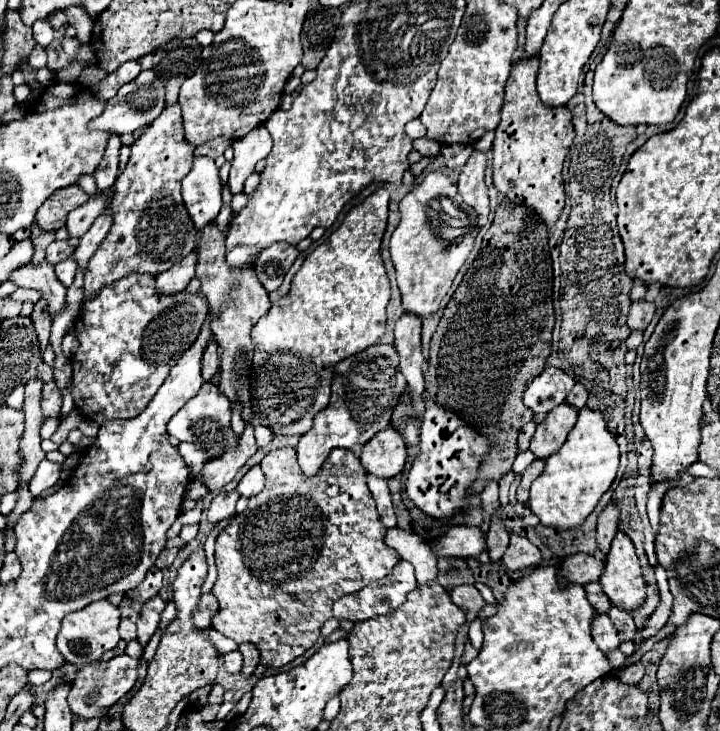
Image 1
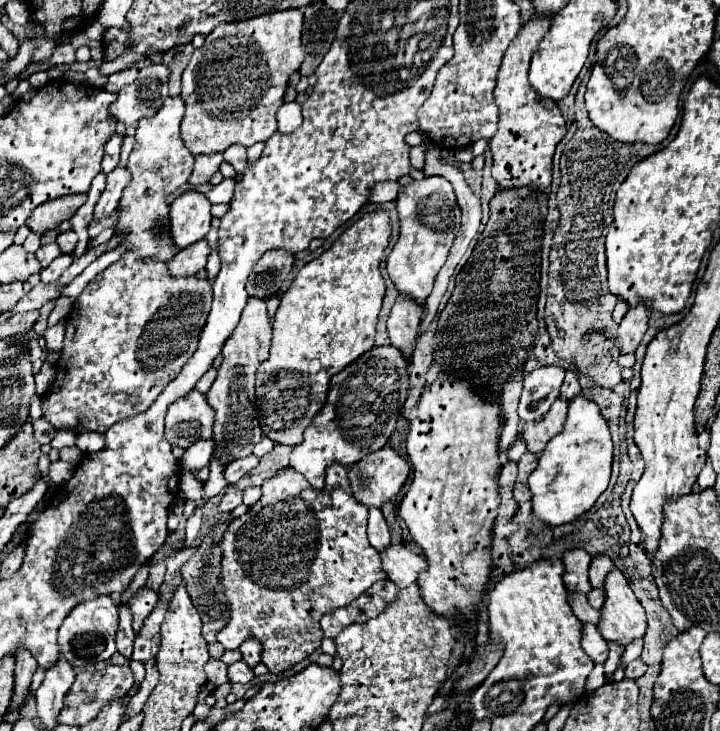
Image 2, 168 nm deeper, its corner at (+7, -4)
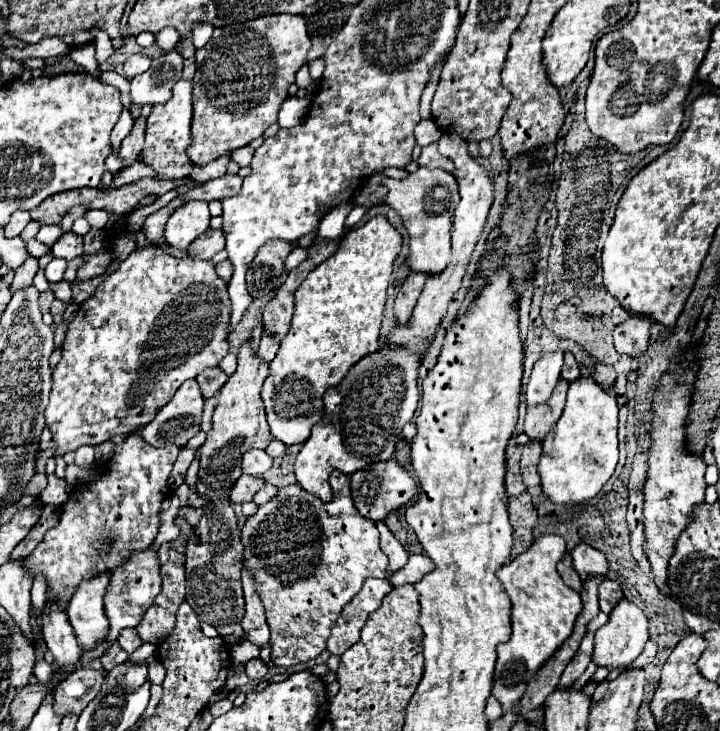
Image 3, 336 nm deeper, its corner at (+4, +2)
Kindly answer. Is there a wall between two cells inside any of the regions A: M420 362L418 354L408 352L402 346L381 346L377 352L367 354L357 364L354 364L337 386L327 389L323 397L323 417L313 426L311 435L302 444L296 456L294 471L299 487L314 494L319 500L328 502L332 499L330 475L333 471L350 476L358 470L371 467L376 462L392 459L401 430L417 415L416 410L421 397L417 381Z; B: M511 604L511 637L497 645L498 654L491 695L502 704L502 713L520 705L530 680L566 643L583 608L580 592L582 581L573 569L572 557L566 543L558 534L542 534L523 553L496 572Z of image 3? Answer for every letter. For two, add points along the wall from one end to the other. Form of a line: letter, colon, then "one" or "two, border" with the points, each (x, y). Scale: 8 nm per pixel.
A: one
B: two, border (566, 551), (556, 563), (556, 572), (568, 586), (579, 593)

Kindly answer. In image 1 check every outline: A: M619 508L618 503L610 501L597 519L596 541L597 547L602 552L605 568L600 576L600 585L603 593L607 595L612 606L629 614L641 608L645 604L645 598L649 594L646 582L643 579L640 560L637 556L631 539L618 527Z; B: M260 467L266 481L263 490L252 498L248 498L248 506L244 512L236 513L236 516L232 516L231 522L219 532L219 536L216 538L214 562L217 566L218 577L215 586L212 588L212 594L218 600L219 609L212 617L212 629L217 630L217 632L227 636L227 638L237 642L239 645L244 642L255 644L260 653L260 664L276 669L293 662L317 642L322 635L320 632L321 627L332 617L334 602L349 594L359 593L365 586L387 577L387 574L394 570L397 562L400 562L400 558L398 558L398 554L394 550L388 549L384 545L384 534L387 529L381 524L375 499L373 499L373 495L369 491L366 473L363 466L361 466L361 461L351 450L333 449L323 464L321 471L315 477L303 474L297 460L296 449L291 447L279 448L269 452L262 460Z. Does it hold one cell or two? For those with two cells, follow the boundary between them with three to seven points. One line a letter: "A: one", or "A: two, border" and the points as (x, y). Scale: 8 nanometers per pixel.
A: two, border (619, 530), (612, 539), (610, 548), (603, 556)
B: one

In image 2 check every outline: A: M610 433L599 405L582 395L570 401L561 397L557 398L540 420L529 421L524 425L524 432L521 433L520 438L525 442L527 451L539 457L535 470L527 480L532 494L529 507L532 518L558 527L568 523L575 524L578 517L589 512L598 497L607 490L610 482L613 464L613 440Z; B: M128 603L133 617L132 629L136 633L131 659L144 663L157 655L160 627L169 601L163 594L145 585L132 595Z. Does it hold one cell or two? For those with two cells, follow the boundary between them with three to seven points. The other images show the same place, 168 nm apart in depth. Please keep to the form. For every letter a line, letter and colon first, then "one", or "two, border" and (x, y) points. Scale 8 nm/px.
A: two, border (569, 401), (563, 427), (538, 456)
B: two, border (159, 593), (150, 613), (136, 633)

